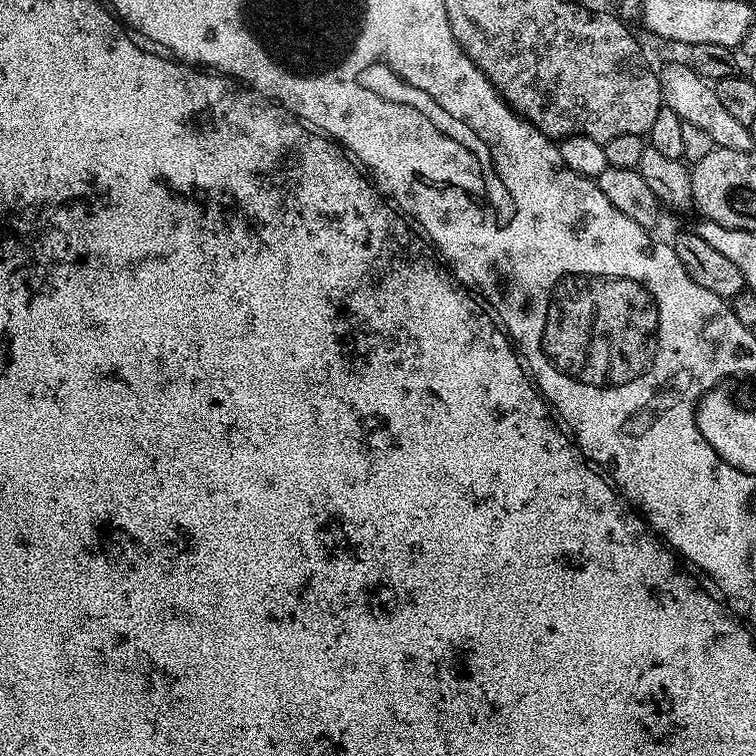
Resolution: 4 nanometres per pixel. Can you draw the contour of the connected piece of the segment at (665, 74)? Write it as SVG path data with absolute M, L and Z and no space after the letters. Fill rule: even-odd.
M691 63L668 64L664 69L659 69L660 94L663 103L685 124L699 126L710 134L713 145L726 150L753 151L754 141L751 138L749 125L738 122L731 114L726 114L722 102L718 102L718 94L715 87L709 81L704 80L692 68Z

